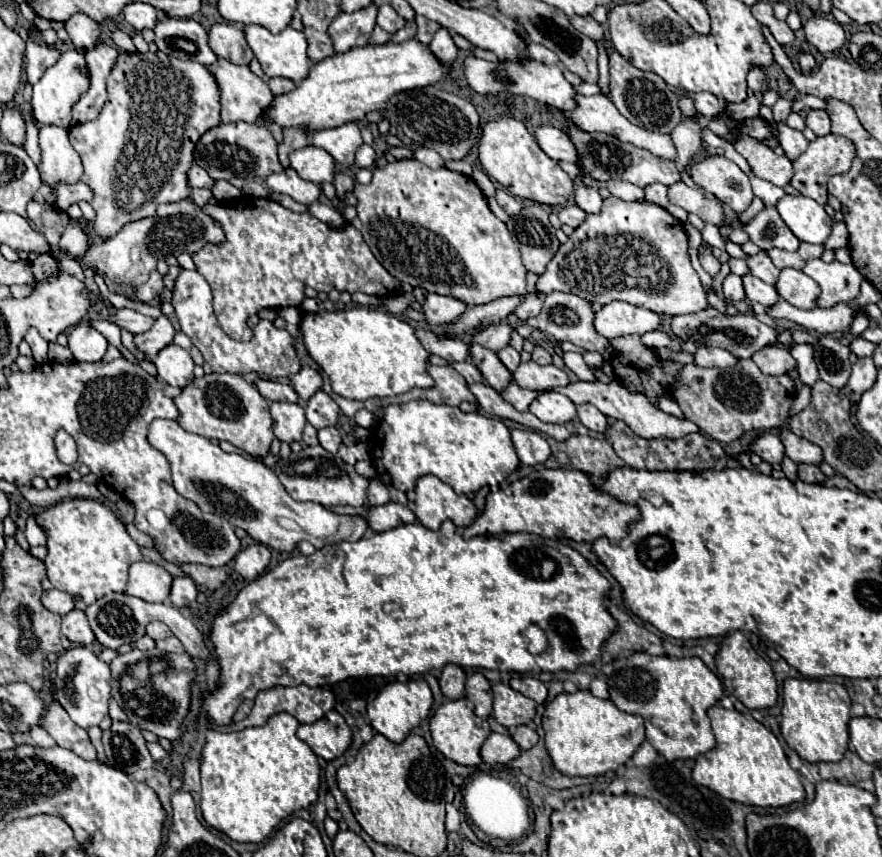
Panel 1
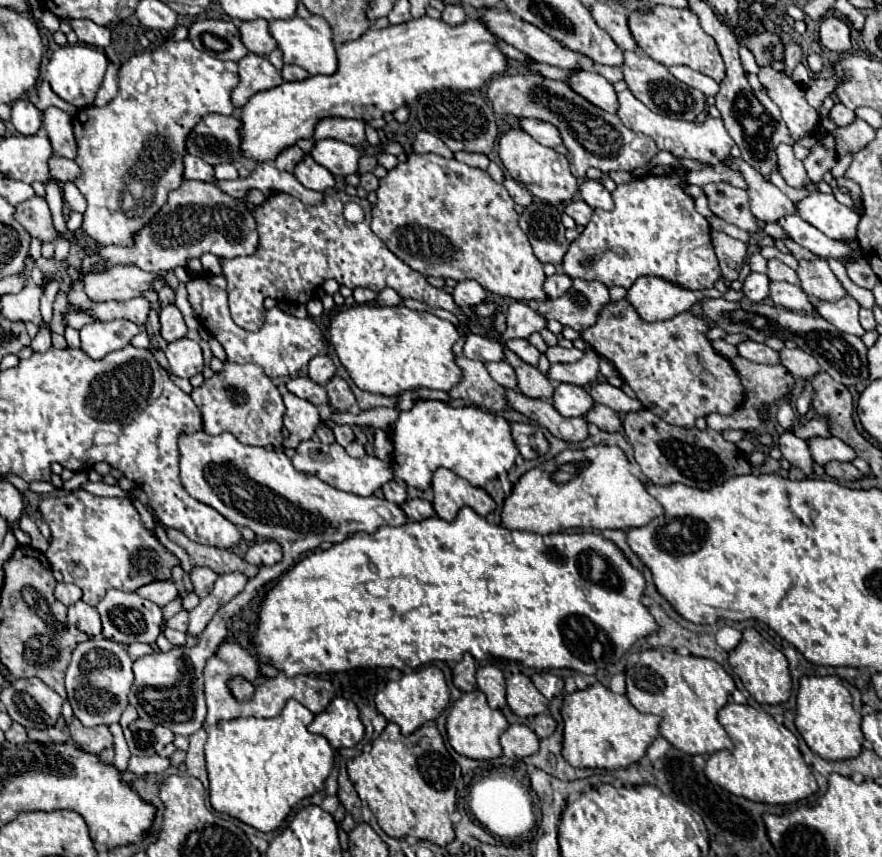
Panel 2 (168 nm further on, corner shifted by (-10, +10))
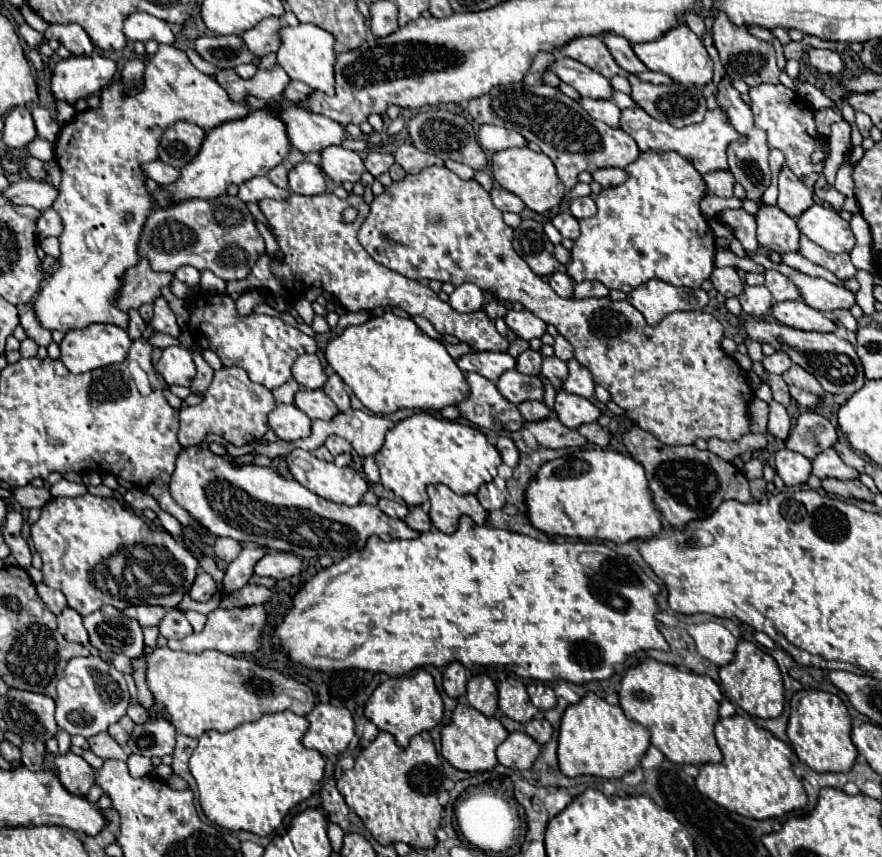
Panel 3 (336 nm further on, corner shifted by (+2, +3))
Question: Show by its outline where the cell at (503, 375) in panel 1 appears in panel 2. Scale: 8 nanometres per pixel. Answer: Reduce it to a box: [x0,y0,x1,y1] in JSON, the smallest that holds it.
[506,349,554,399]

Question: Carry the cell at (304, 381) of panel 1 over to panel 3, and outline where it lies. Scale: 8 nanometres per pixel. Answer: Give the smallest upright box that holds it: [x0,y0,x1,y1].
[292,354,326,390]

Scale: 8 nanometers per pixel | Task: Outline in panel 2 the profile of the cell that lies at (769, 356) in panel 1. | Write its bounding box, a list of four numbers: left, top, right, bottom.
[780,349,820,379]

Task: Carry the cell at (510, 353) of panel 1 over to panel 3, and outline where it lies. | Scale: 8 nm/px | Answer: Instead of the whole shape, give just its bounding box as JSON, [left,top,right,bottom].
[516,350,542,376]

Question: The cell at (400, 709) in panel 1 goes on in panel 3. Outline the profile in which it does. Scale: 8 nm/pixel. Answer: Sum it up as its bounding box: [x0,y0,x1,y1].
[364,670,444,746]

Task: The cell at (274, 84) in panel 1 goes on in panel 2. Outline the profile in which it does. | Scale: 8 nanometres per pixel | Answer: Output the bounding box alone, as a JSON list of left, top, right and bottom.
[282,65,310,81]

